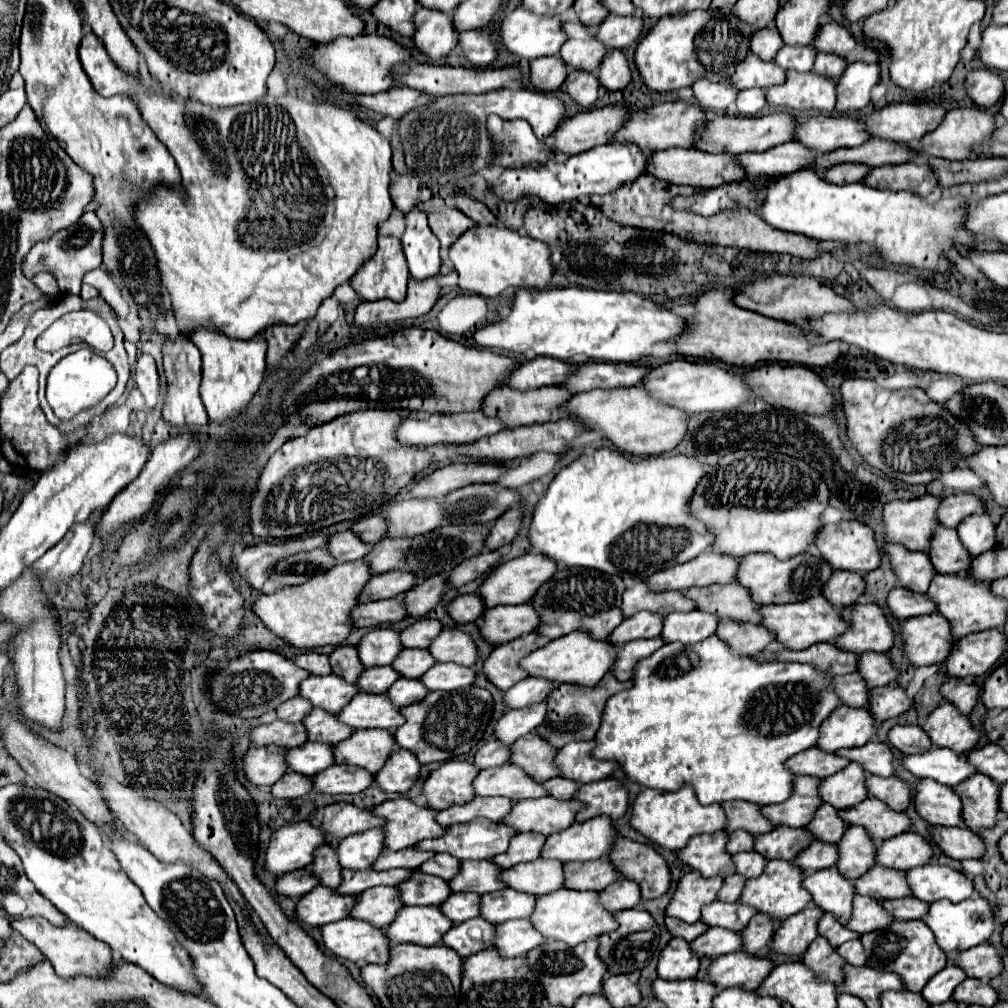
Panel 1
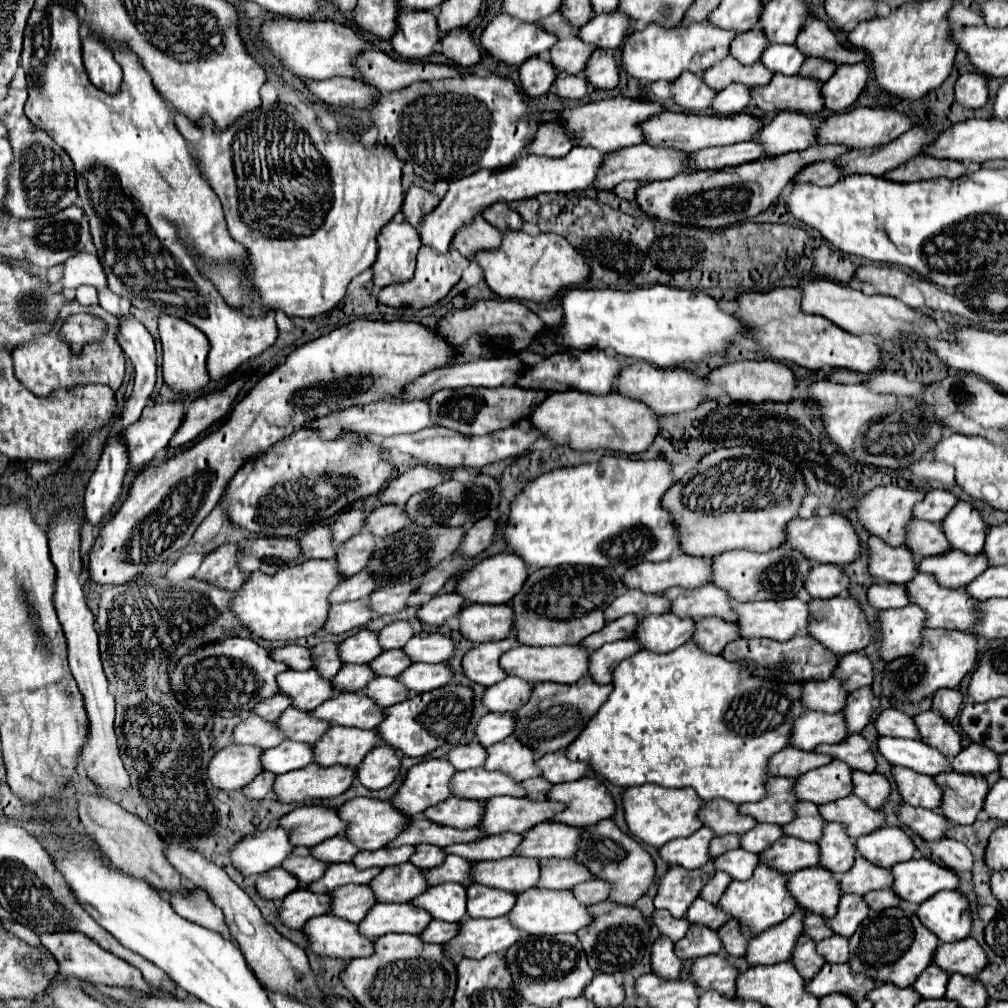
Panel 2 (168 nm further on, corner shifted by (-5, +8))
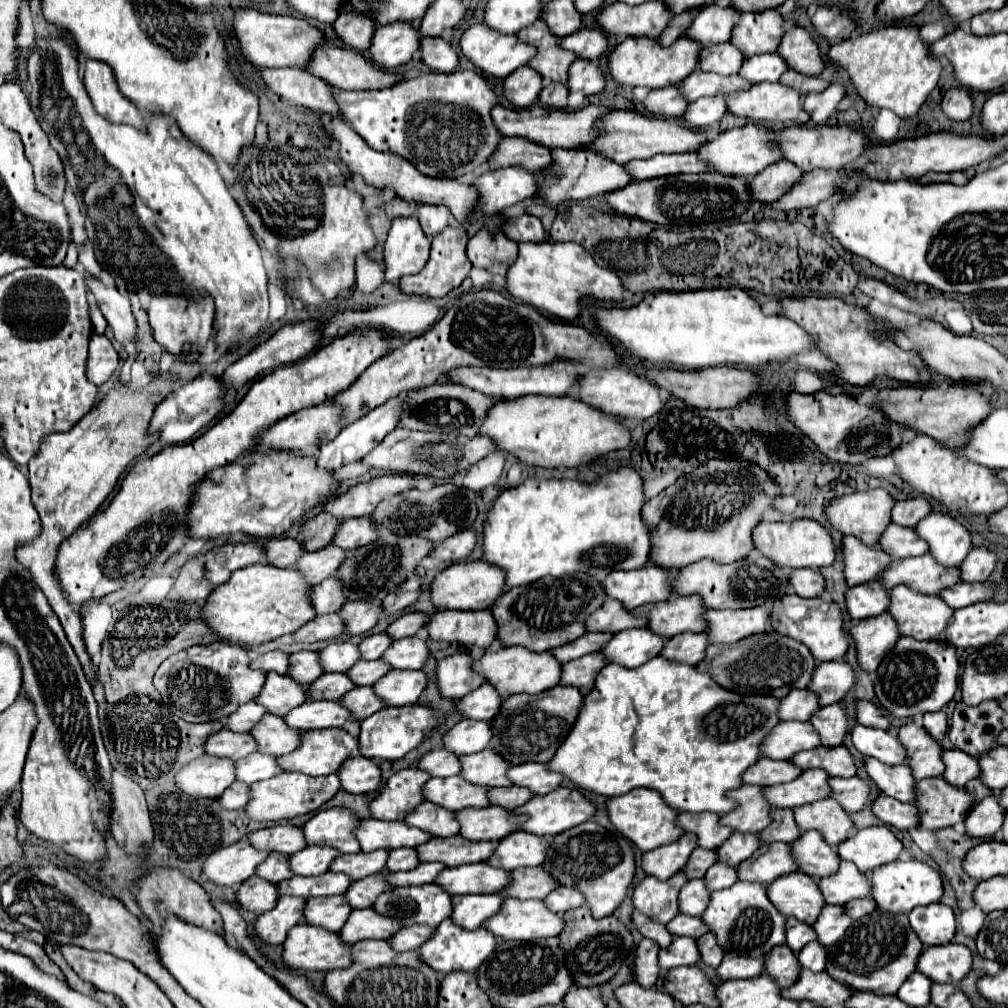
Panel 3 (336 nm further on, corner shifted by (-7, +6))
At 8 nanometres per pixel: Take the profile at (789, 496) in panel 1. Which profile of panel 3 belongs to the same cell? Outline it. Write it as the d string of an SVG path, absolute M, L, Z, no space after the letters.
M713 460L705 466L697 468L695 474L683 476L675 480L669 488L665 488L659 496L647 500L641 508L641 520L649 528L651 534L651 552L649 560L661 568L681 568L691 562L709 558L721 564L735 562L737 558L745 558L753 550L753 526L761 520L763 512L773 508L773 500L779 496L779 486L769 478L769 474L757 466L737 460Z

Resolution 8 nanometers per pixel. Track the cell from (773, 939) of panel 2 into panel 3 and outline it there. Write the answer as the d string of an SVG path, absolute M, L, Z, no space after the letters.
M725 958L717 966L717 978L721 982L739 980L739 978L755 978L763 972L763 960L753 958Z

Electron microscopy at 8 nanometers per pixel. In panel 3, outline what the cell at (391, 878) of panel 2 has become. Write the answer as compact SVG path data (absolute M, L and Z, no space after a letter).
M381 872L381 874L369 876L369 878L351 882L351 886L345 892L345 898L347 898L351 908L371 908L377 894L381 894L385 890L391 890L391 888L393 886L389 886L385 882L385 872Z

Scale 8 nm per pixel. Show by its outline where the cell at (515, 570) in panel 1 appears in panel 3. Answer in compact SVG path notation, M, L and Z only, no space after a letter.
M455 562L441 570L431 586L431 602L435 608L449 608L449 610L485 610L489 608L495 598L505 590L505 574L495 566L485 566L485 562Z

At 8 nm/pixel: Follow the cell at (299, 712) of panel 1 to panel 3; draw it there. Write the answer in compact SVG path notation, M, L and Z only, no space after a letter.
M247 702L241 704L233 714L229 714L229 718L223 724L231 732L249 732L249 726L253 726L253 722L259 722L263 714L267 714L263 706L257 706L255 702Z

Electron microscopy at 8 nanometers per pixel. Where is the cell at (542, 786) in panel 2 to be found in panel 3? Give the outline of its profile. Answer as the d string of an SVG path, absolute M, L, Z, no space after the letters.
M507 786L507 788L493 788L489 790L489 804L503 806L507 810L513 810L521 804L525 804L533 794L527 788L517 788L517 786Z

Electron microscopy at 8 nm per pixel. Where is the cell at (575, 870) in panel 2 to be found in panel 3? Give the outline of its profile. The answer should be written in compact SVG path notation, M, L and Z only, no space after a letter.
M541 866L535 868L517 868L511 872L511 882L505 886L505 890L499 890L497 894L501 898L517 898L517 900L543 900L551 890L555 890L559 884L541 870Z

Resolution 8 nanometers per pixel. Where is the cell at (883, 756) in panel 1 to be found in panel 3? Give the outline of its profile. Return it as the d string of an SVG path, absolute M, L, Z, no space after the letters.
M817 746L817 750L797 752L791 760L801 770L821 768L829 776L841 776L841 778L855 776L855 762L845 746L835 746L835 748Z

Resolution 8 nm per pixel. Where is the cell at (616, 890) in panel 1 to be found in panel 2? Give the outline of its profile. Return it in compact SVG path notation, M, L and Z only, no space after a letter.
M593 878L589 882L583 882L583 884L577 884L573 888L575 896L579 896L579 900L583 900L583 904L597 904L597 902L603 902L609 898L613 890L613 884L607 882L607 880L599 880L599 878Z

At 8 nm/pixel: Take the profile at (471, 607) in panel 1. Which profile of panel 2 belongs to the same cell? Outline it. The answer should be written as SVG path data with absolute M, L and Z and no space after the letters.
M457 592L449 594L437 594L429 600L429 604L423 604L417 612L419 622L431 624L431 626L441 626L447 618L457 616L461 608L465 606L465 598Z

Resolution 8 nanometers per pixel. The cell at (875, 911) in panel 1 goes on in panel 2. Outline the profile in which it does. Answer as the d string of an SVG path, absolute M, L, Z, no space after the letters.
M843 894L843 900L839 902L839 912L827 924L831 924L831 928L835 928L835 934L853 936L857 926L869 916L869 912L871 912L871 908L863 896Z

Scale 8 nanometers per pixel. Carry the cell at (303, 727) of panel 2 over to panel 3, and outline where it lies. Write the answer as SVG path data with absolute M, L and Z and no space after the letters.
M265 714L249 730L249 734L257 740L259 752L273 754L273 756L289 754L301 742L301 732L299 730L289 730L289 726L285 726L285 722L281 722L281 718L273 716L273 714Z

